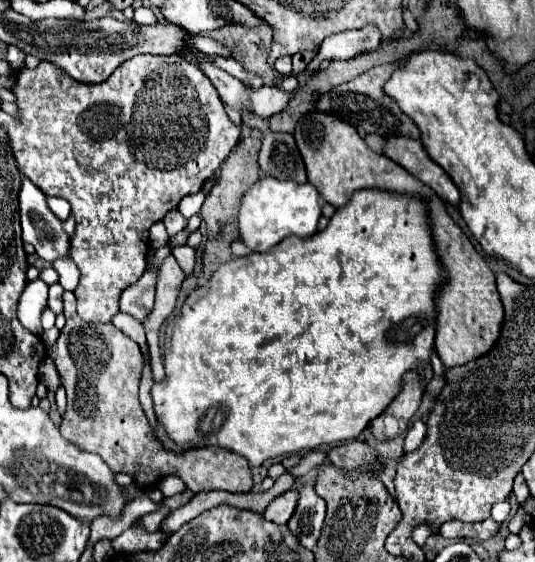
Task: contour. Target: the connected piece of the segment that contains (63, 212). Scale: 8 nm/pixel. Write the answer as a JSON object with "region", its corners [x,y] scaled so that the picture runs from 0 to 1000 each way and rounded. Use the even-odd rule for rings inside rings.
{"region":[[[88,351],[88,365],[95,368],[95,375],[99,375],[114,393],[121,393],[121,390],[133,383],[129,361],[125,361],[121,354],[114,354],[114,351]]]}

